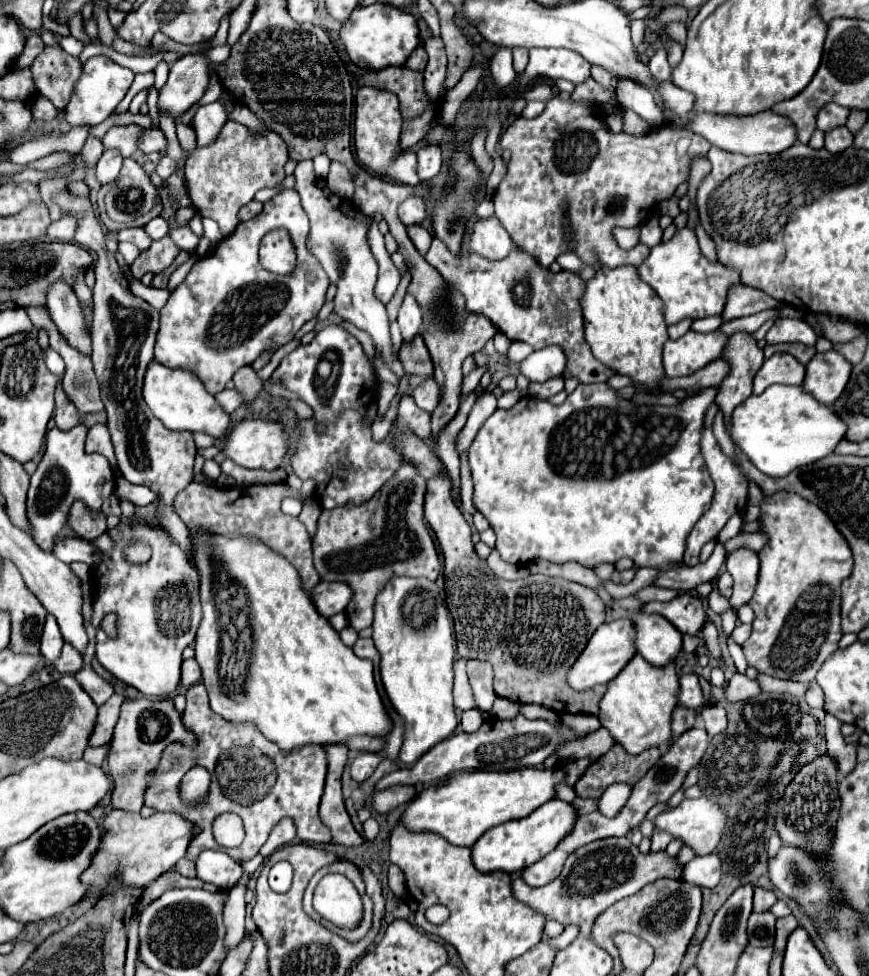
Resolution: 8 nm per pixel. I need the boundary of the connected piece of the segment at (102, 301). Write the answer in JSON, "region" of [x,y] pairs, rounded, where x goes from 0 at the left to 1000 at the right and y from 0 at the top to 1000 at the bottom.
{"region":[[[72,193],[61,201],[61,207],[70,213],[72,219],[89,221],[89,236],[84,248],[93,254],[100,254],[112,260],[109,283],[112,291],[107,295],[107,375],[109,385],[116,395],[116,410],[123,420],[123,439],[132,457],[132,469],[139,486],[153,494],[171,498],[185,506],[185,518],[181,537],[188,539],[199,553],[220,570],[220,545],[199,525],[199,510],[222,492],[222,471],[227,457],[222,445],[192,441],[171,420],[165,410],[165,387],[167,377],[176,369],[176,352],[183,334],[183,318],[178,318],[167,307],[151,301],[144,283],[137,277],[135,266],[121,254],[121,238],[116,227],[109,221],[107,209],[100,201],[84,201],[79,193]]]}

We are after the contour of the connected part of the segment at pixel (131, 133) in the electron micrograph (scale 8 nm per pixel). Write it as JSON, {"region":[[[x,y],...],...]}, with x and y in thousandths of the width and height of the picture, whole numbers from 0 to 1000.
{"region":[[[137,129],[128,131],[119,141],[119,150],[135,154],[142,162],[151,162],[153,156],[160,152],[160,139],[165,137],[162,129]]]}

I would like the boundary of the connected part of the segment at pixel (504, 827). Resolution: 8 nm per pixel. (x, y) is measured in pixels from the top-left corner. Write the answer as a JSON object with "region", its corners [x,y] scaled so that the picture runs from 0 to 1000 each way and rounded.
{"region":[[[636,818],[636,820],[627,822],[625,826],[620,826],[613,832],[613,836],[606,836],[600,840],[588,840],[588,842],[581,842],[577,846],[560,850],[544,867],[544,883],[549,885],[549,891],[554,891],[554,893],[570,893],[570,891],[597,893],[604,887],[629,877],[650,857],[655,857],[662,848],[664,838],[666,838],[666,834],[659,828],[659,824]]]}

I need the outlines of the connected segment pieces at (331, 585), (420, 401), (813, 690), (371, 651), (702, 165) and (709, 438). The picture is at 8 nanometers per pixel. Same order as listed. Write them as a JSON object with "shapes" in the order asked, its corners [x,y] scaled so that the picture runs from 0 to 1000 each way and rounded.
{"shapes":[[[[369,594],[358,605],[358,613],[360,613],[360,619],[367,625],[367,629],[379,633],[383,629],[397,627],[399,619],[406,613],[406,605],[397,596],[374,596],[374,594]]],[[[491,387],[487,393],[482,393],[482,395],[475,400],[475,410],[478,410],[478,414],[480,414],[484,420],[498,422],[498,420],[505,416],[505,410],[507,410],[505,393],[503,393],[498,387]]],[[[936,699],[933,701],[933,705],[931,705],[931,709],[929,709],[929,721],[933,723],[933,725],[947,725],[949,723],[949,719],[947,719],[947,709],[945,709],[945,705]]],[[[413,654],[413,656],[409,658],[409,662],[406,662],[406,668],[409,668],[413,674],[422,674],[422,676],[436,680],[436,668],[434,668],[434,664],[432,664],[432,660],[429,660],[427,654]]],[[[800,162],[795,168],[795,178],[793,178],[793,201],[795,201],[797,209],[800,209],[800,195],[814,176],[816,176],[816,164],[814,162]]],[[[811,439],[809,447],[807,447],[807,463],[811,465],[811,473],[814,473],[816,486],[818,486],[818,490],[823,494],[823,508],[820,508],[818,520],[804,531],[804,535],[797,539],[797,543],[791,549],[791,561],[788,561],[788,570],[786,570],[786,576],[791,580],[804,578],[804,564],[807,564],[807,559],[814,557],[816,553],[825,551],[825,547],[837,537],[837,533],[843,527],[850,527],[857,520],[857,516],[860,516],[860,504],[862,504],[862,492],[850,484],[850,480],[846,477],[846,473],[830,461],[827,453],[823,451],[823,447],[820,447],[820,443],[816,439]]]]}

